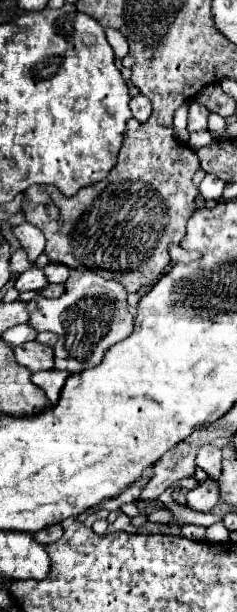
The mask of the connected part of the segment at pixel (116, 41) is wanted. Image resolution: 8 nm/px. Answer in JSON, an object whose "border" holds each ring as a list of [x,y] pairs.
{"border":[[[106,28],[106,36],[108,36],[108,42],[110,42],[116,58],[124,58],[128,54],[126,38],[118,30],[114,30],[114,28]]]}

